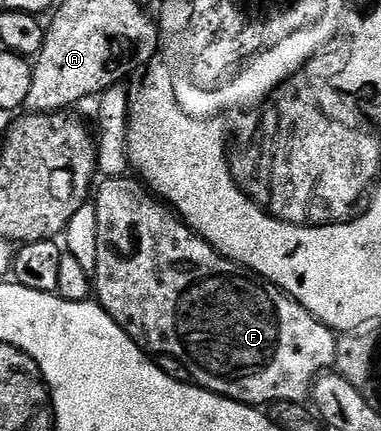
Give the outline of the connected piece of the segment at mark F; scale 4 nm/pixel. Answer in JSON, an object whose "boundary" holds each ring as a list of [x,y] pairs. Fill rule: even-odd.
{"boundary":[[[124,176],[100,181],[93,199],[97,208],[97,266],[96,274],[93,277],[93,294],[99,305],[102,306],[103,311],[140,348],[155,356],[168,354],[177,360],[181,360],[181,364],[185,364],[185,368],[189,368],[191,382],[194,385],[209,391],[211,394],[220,394],[222,398],[242,402],[244,406],[267,408],[270,407],[272,402],[306,403],[312,397],[315,379],[320,374],[330,371],[335,365],[335,353],[337,352],[335,331],[330,330],[325,324],[321,324],[321,320],[313,317],[301,304],[297,304],[297,300],[293,300],[283,291],[278,290],[269,280],[260,278],[253,271],[246,270],[244,266],[239,266],[233,260],[218,254],[200,234],[195,233],[175,213],[168,203],[152,194],[138,177]]]}

